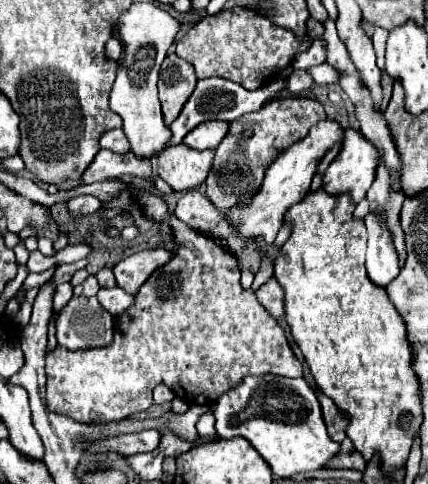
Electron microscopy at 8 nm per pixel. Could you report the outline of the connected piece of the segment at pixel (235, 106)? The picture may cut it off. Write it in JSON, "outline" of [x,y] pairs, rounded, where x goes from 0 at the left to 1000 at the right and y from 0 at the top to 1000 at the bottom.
{"outline":[[[659,157],[659,161],[645,161],[636,169],[626,169],[617,182],[603,182],[603,186],[575,186],[565,182],[561,174],[542,169],[542,165],[523,165],[523,161],[481,161],[481,165],[463,165],[463,178],[458,186],[449,190],[449,198],[439,202],[439,211],[430,215],[430,227],[421,231],[421,240],[393,260],[402,269],[402,298],[421,298],[425,285],[449,269],[458,264],[463,256],[481,252],[481,248],[528,248],[528,252],[542,252],[579,231],[598,231],[603,223],[612,223],[626,207],[636,207],[654,186],[664,186],[673,174],[673,161]]]}

